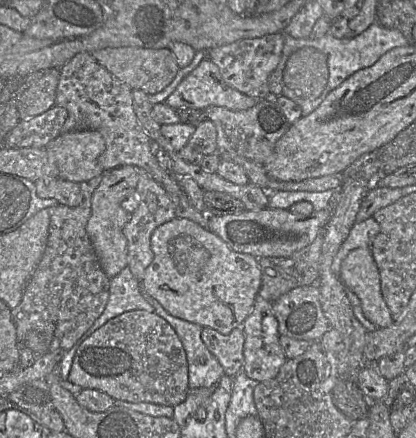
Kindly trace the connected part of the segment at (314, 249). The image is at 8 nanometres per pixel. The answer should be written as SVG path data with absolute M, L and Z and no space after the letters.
M324 231L315 240L289 257L261 257L259 295L274 302L294 288L317 283Z

